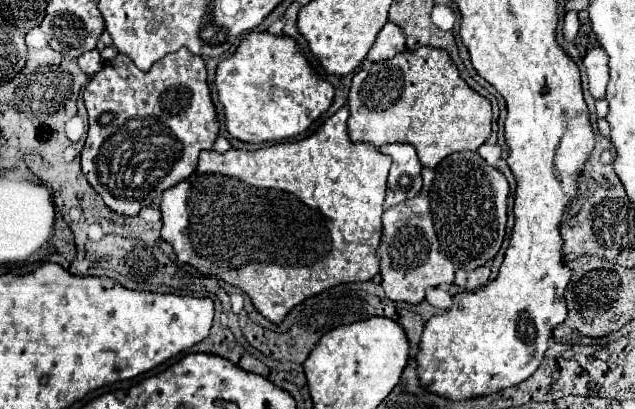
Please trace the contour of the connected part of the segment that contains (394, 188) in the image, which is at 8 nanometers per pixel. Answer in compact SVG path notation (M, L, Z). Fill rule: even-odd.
M386 144L378 148L382 154L392 156L392 168L388 176L386 206L404 202L416 196L422 188L422 164L410 144Z

